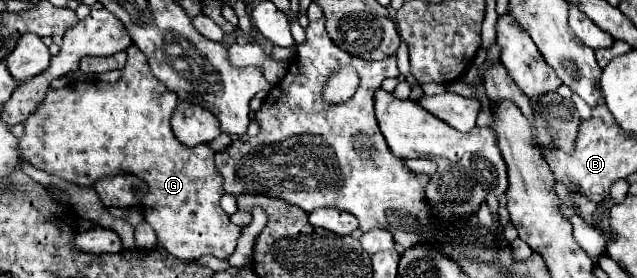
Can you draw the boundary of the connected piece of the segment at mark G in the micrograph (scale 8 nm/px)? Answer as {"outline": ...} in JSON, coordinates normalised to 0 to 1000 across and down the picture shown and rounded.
{"outline":[[[204,169],[201,227],[192,248],[192,284],[185,299],[119,299],[100,320],[78,320],[69,371],[38,442],[31,558],[57,608],[91,629],[126,673],[144,673],[160,637],[207,622],[232,665],[232,694],[223,716],[223,773],[239,809],[248,845],[248,874],[261,888],[264,910],[289,939],[308,939],[320,917],[358,932],[370,896],[380,824],[361,802],[358,773],[345,745],[345,716],[355,687],[345,629],[339,629],[336,543],[327,522],[292,529],[273,500],[267,421],[276,392],[279,342],[264,327],[235,263],[229,205],[217,169]]]}

